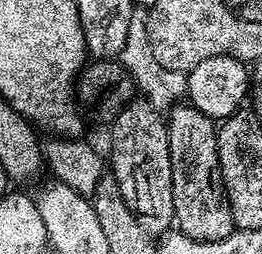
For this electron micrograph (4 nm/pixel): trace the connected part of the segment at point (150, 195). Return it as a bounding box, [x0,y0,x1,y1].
[109,101,175,236]

